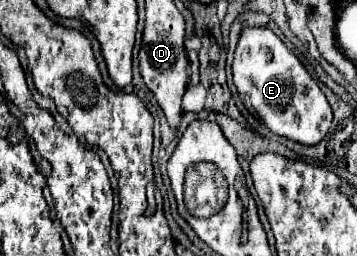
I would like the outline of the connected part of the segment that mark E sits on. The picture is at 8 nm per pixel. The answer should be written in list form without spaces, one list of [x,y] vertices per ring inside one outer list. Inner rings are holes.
[[[243,29],[233,59],[233,83],[245,107],[259,115],[273,133],[303,145],[317,145],[327,135],[333,115],[325,93],[307,73],[303,63],[271,29]]]

